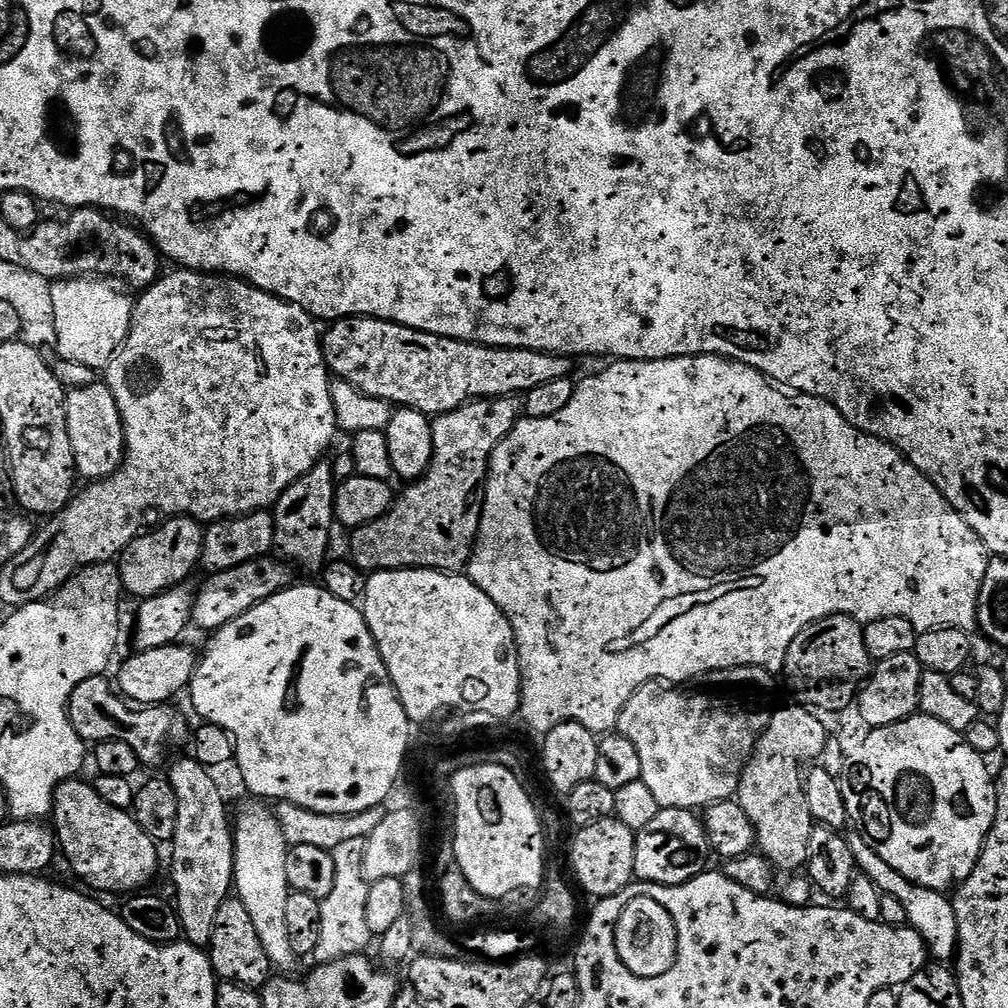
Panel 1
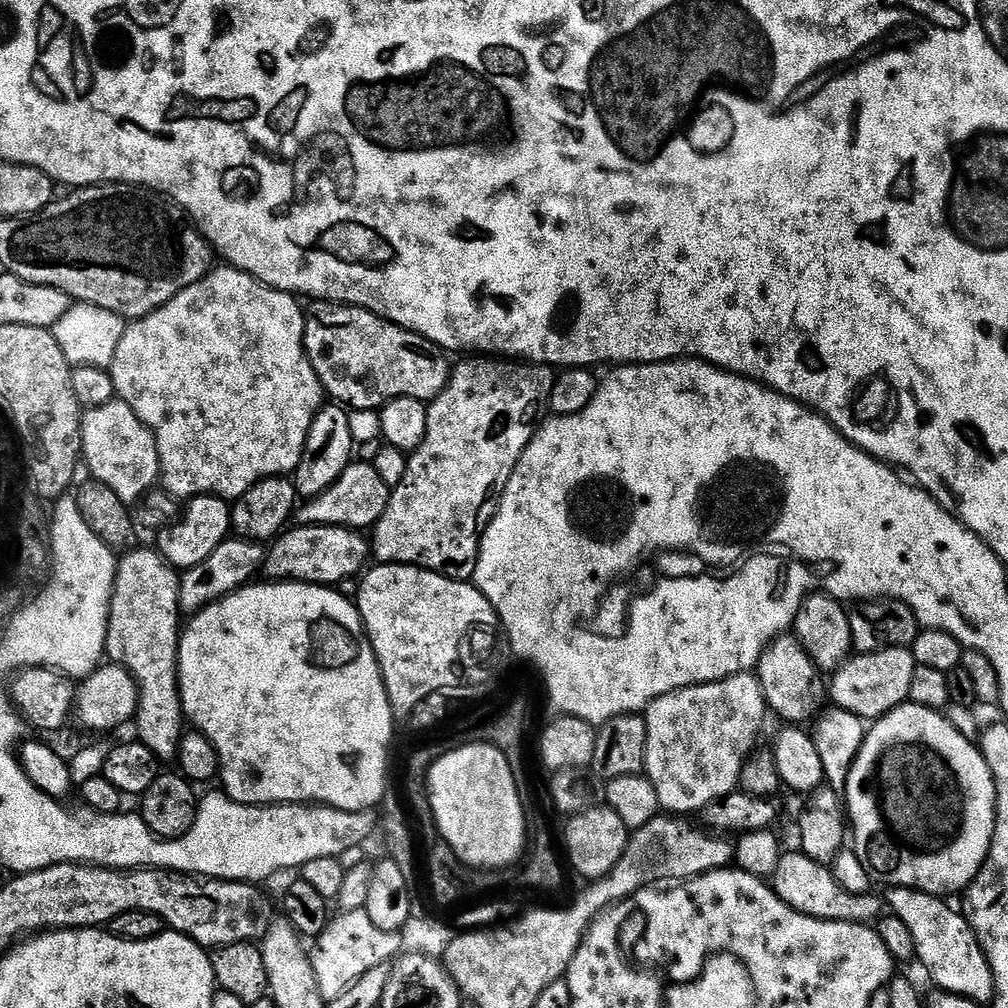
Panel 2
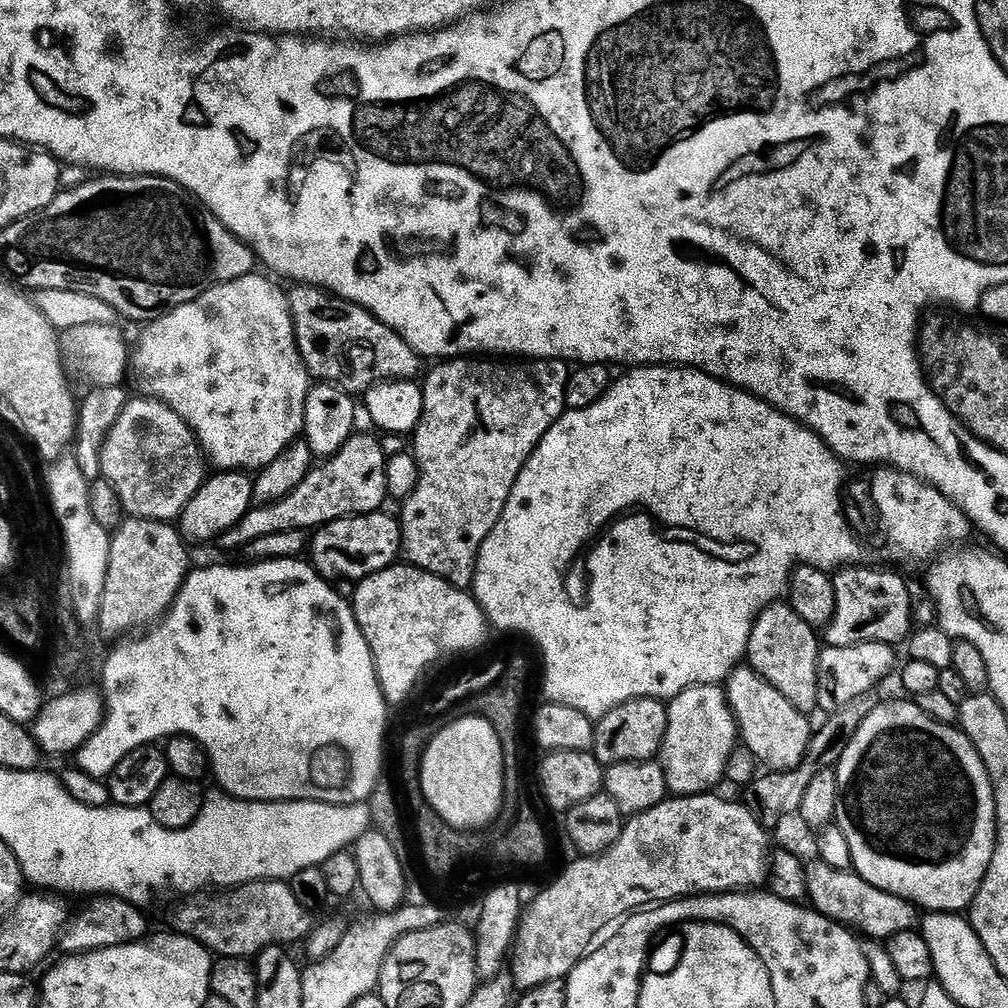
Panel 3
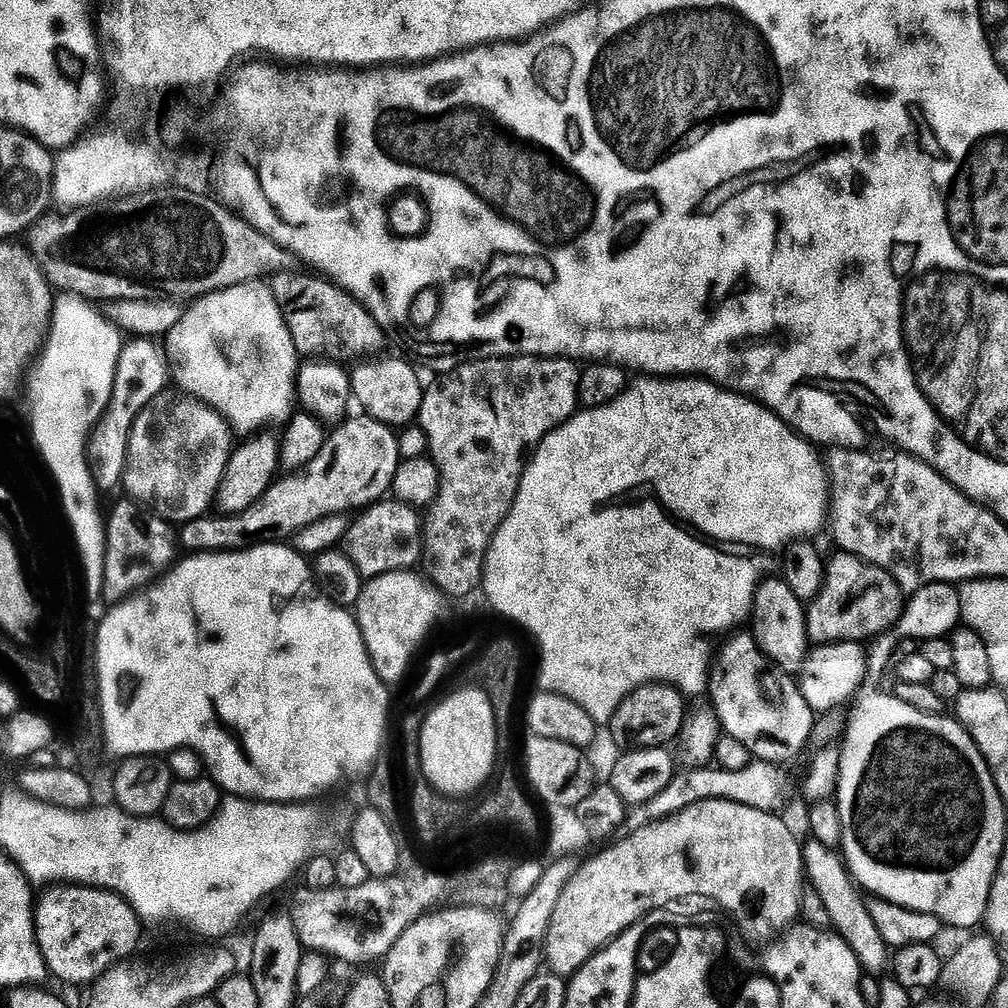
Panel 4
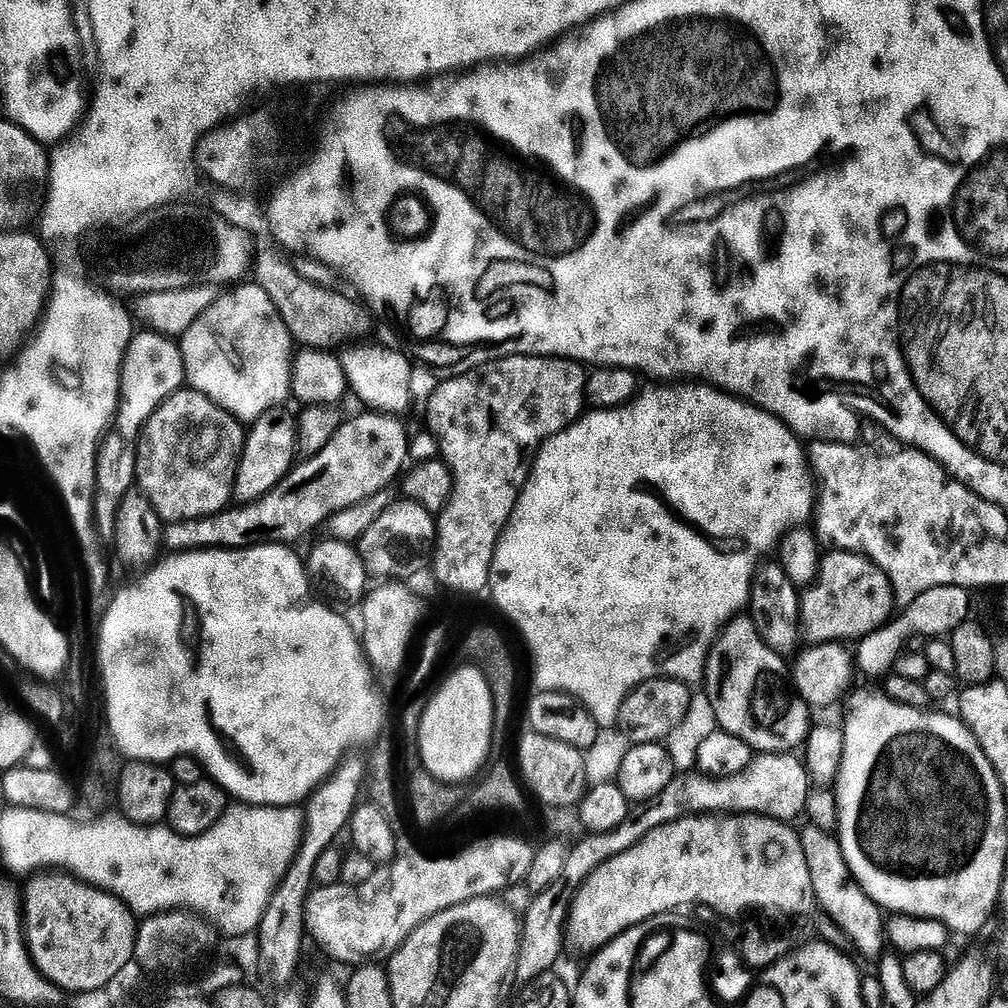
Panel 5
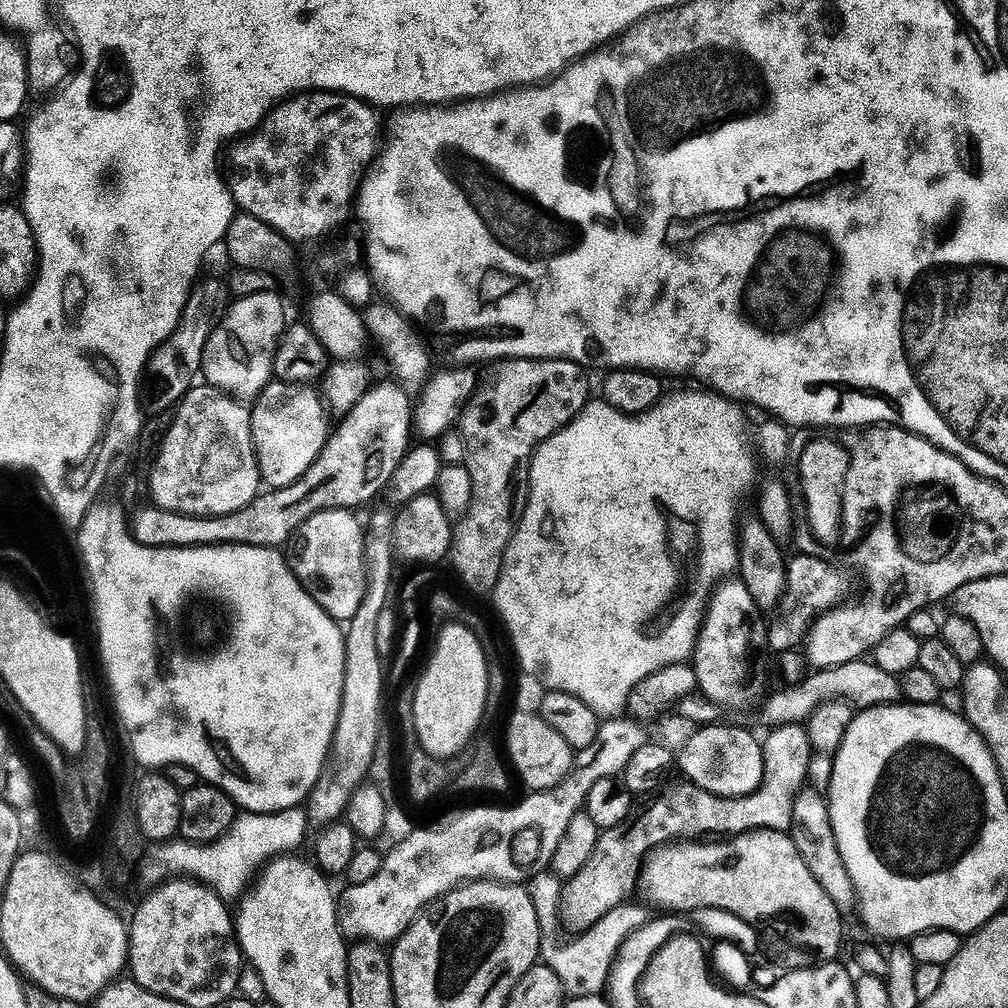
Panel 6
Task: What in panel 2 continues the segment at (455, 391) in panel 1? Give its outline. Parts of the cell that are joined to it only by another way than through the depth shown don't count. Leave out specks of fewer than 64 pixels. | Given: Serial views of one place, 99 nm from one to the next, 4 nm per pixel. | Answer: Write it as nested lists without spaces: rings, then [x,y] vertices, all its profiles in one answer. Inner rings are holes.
[[[331,302],[309,305],[304,318],[304,349],[325,393],[335,403],[358,411],[379,410],[398,398],[431,402],[447,388],[454,364],[448,361],[449,353],[434,342],[364,308]]]

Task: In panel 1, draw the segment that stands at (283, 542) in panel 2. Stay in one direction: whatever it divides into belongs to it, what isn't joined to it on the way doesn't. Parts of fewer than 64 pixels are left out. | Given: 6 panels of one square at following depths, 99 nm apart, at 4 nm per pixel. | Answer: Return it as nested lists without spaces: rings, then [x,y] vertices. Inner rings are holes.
[[[275,555],[259,556],[236,568],[220,570],[198,596],[198,607],[195,609],[195,623],[200,623],[207,630],[220,628],[226,622],[250,610],[255,604],[261,604],[266,598],[278,594],[283,588],[293,583],[291,563],[283,559],[275,560]]]

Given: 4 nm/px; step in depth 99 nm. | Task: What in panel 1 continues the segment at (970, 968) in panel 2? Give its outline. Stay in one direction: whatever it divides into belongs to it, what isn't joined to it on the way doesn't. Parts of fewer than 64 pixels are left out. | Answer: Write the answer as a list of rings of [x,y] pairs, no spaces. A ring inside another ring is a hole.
[[[852,830],[852,833],[847,833],[846,839],[850,846],[850,854],[856,859],[857,869],[870,878],[876,891],[892,896],[900,903],[902,910],[906,910],[908,924],[924,940],[925,949],[930,953],[931,959],[932,956],[936,962],[948,962],[944,960],[950,959],[951,956],[953,959],[958,952],[958,922],[956,912],[952,909],[952,900],[945,893],[935,892],[902,878],[898,870],[894,870],[887,862],[882,862],[878,854],[874,854],[868,839],[860,831]]]

